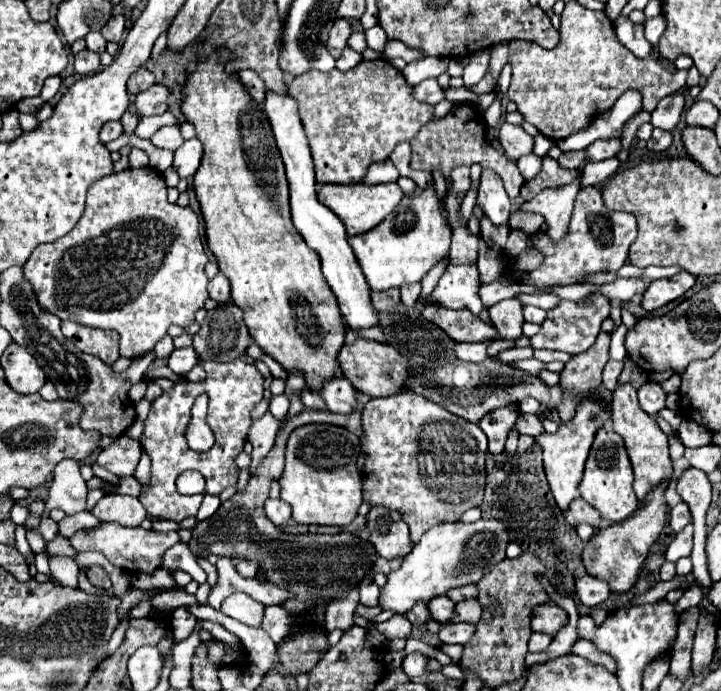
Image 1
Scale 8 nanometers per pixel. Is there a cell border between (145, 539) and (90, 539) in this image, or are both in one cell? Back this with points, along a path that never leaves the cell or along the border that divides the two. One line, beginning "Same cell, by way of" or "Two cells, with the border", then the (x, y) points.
Same cell, by way of (118, 542)

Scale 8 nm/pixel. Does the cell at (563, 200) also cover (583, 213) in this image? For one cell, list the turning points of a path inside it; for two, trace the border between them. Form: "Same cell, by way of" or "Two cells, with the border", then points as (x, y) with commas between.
Two cells, with the border (544, 234), (553, 243), (557, 243), (557, 241), (563, 240), (566, 237), (566, 234), (569, 232), (569, 221), (572, 217), (575, 201), (581, 188)

